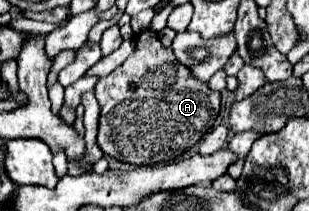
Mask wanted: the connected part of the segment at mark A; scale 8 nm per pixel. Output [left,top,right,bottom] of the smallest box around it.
[94,30,220,166]

